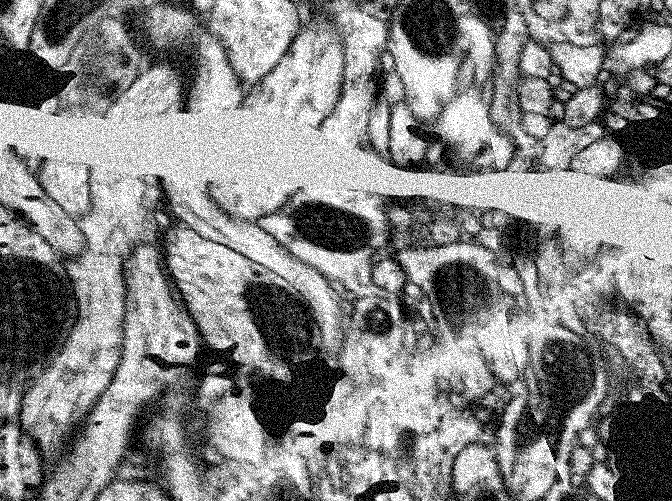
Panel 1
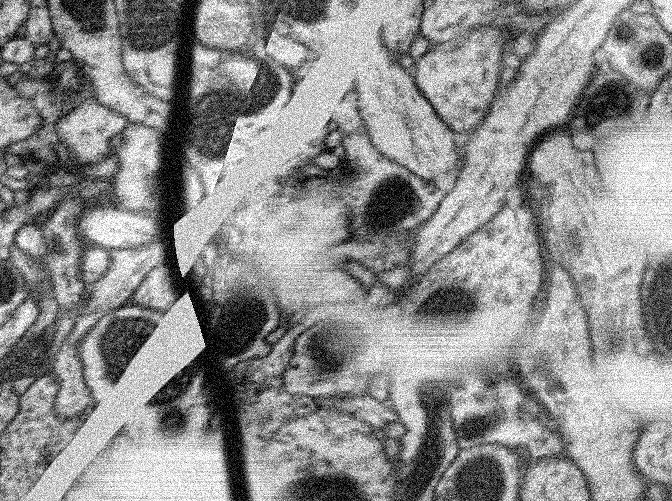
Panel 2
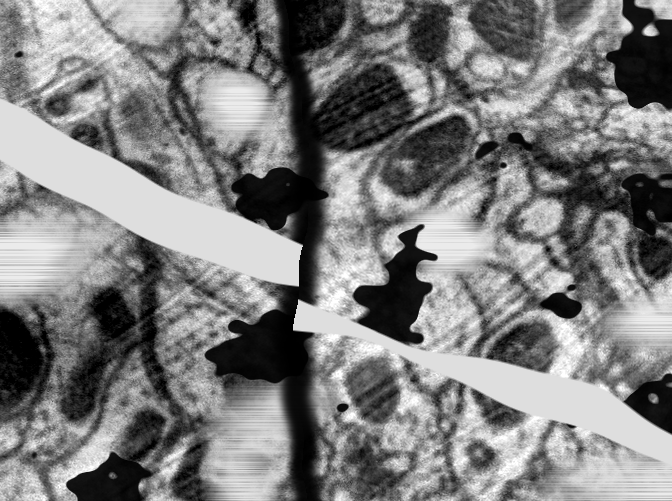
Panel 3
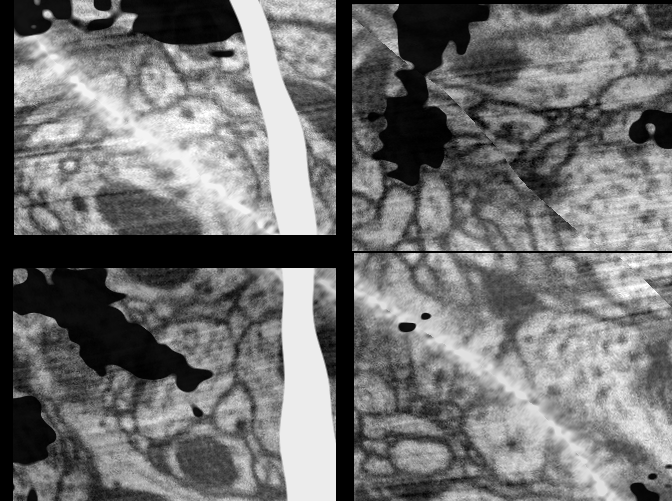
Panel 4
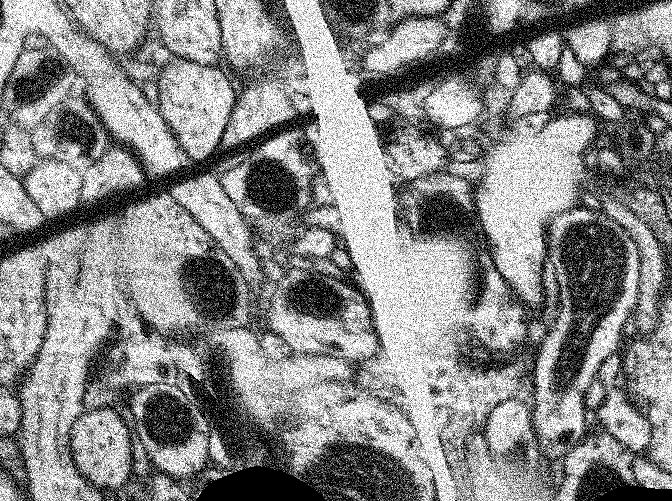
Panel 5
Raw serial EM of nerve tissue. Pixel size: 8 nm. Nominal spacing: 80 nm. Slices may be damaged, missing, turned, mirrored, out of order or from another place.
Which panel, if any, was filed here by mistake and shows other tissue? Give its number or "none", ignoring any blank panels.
4

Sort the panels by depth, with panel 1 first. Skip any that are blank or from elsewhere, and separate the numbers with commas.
1, 5, 2, 3

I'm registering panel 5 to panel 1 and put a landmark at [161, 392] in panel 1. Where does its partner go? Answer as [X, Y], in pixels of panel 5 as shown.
[89, 346]

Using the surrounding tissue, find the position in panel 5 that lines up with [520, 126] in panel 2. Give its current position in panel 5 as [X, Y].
[151, 149]

